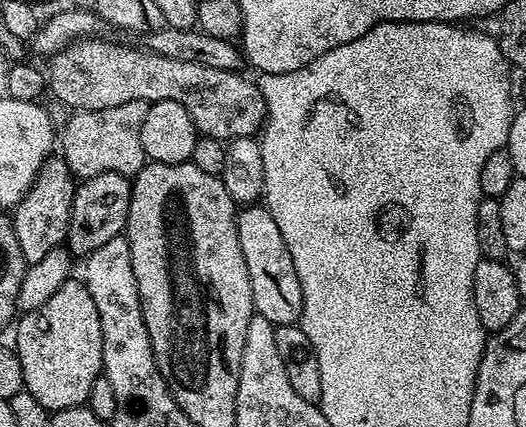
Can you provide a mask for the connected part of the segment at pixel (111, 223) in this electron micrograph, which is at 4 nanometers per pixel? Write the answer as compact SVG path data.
M98 173L96 177L85 179L77 186L74 201L70 205L66 236L66 246L73 256L86 257L106 241L125 234L131 196L132 179L118 173Z

